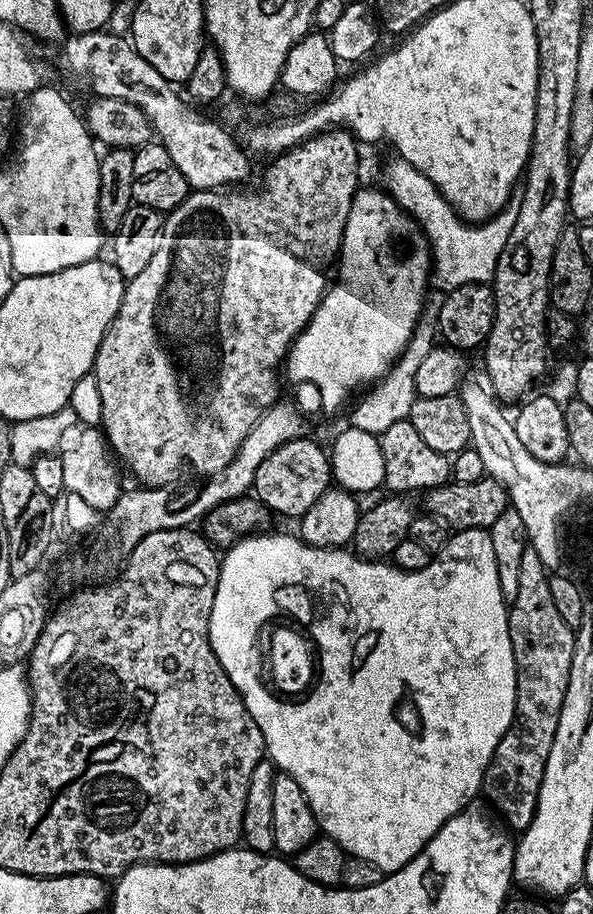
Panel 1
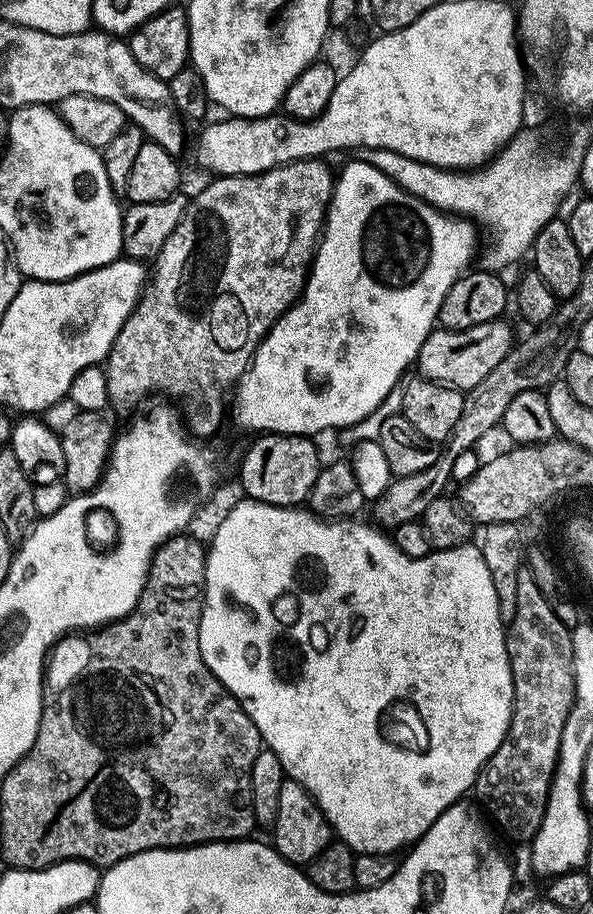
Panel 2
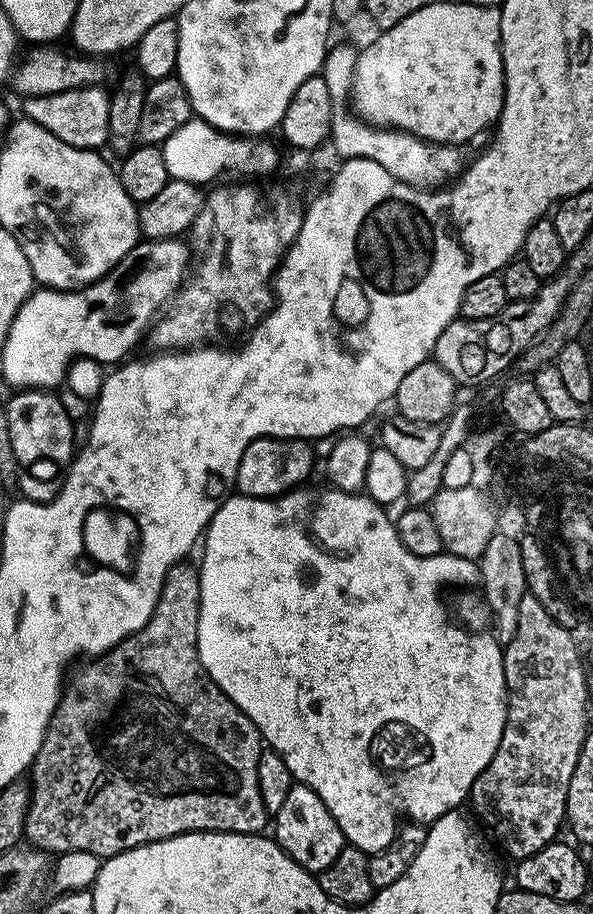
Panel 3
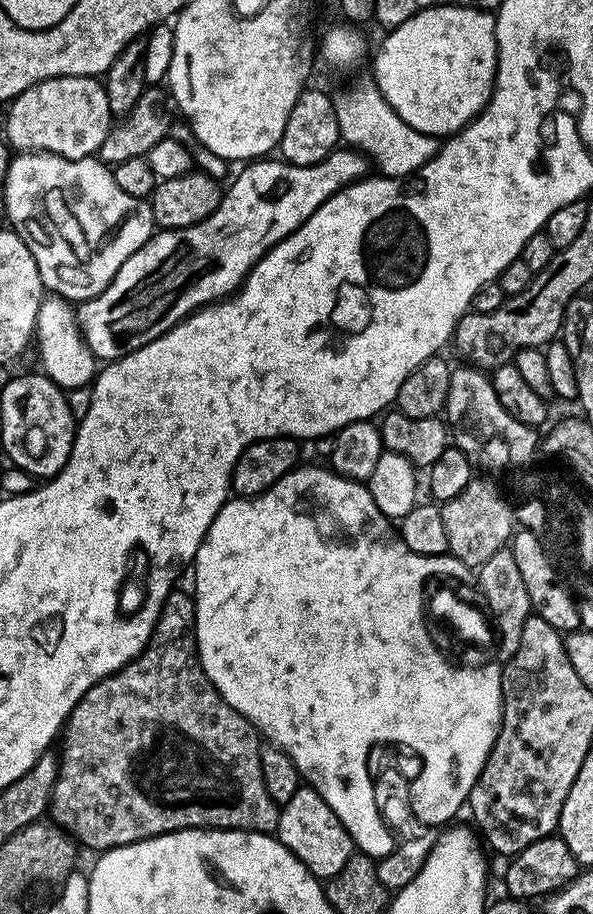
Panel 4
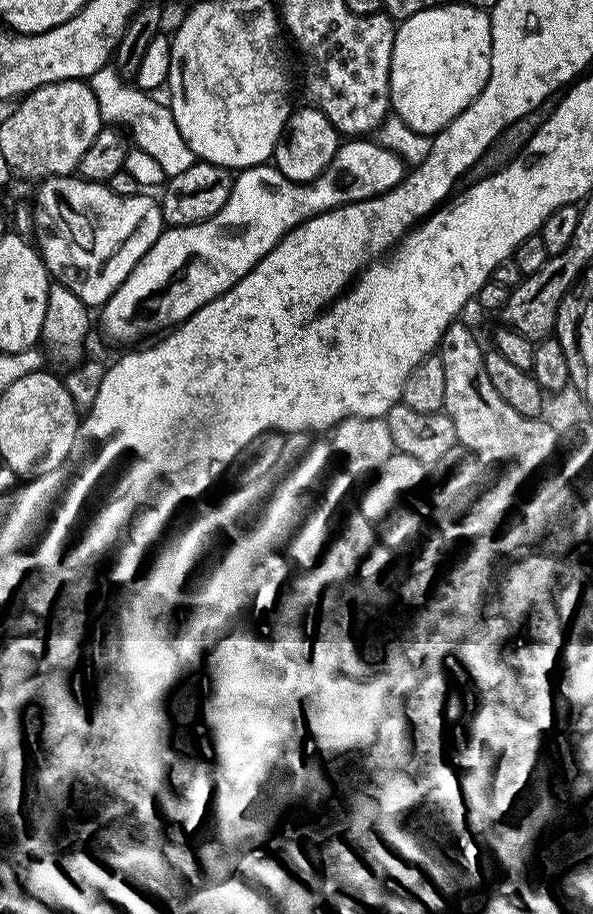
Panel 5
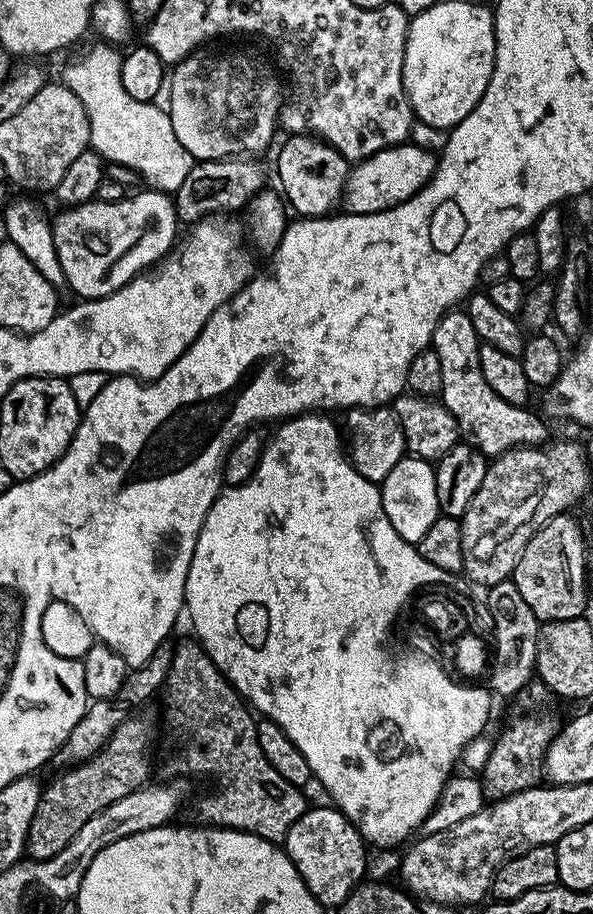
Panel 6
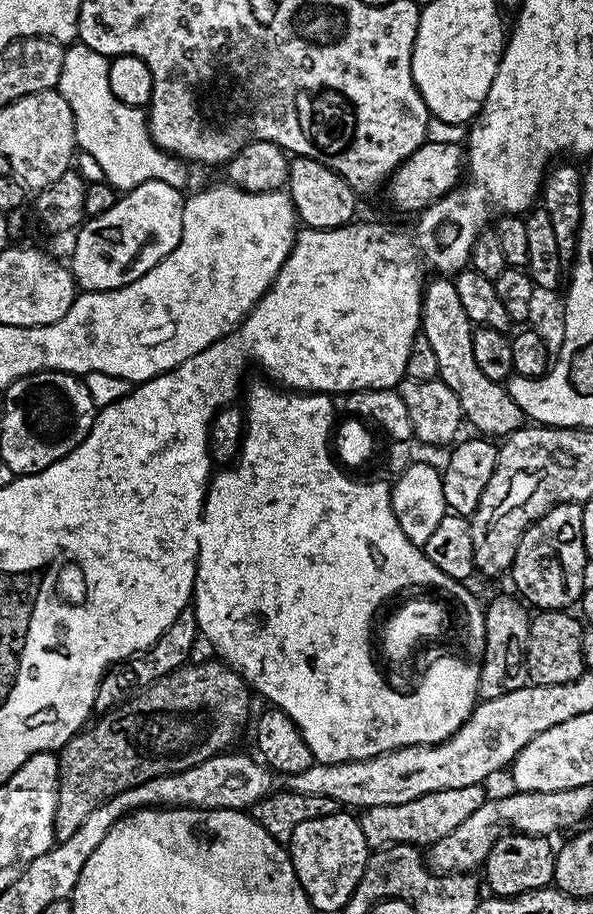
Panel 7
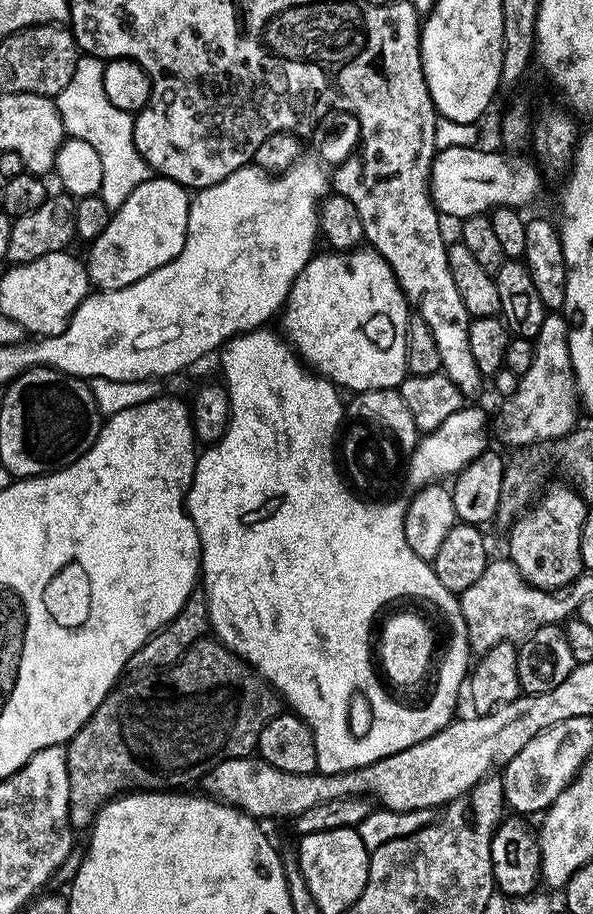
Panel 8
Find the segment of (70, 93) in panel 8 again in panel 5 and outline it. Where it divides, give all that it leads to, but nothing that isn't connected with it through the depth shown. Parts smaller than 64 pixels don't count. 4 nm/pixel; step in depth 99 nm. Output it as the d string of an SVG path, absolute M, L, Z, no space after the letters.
M112 66L95 72L90 78L90 83L94 98L98 98L101 121L127 129L131 143L146 154L150 154L150 158L154 158L154 162L162 166L165 177L171 178L182 174L182 170L190 170L190 166L197 163L197 158L190 150L186 138L182 138L172 117L172 109L167 103L159 104L158 101L152 100L156 98L133 86Z

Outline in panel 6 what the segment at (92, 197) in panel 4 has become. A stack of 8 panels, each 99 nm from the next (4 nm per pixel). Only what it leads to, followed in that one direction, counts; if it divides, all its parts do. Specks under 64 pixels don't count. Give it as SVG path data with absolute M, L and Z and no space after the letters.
M143 191L125 195L124 199L118 202L102 202L95 199L89 200L86 204L68 206L63 209L64 213L60 217L56 216L51 221L58 262L61 263L67 287L71 290L73 288L78 294L77 297L96 300L100 296L117 292L135 276L151 269L173 251L178 240L178 235L176 236L178 217L173 197L166 192Z

